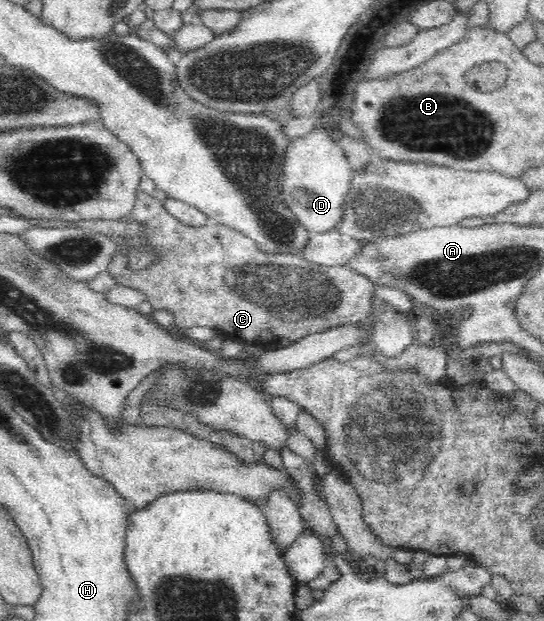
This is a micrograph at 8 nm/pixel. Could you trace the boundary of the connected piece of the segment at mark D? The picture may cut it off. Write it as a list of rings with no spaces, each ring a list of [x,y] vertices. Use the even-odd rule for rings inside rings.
[[[320,126],[289,144],[281,168],[279,189],[285,205],[293,211],[305,230],[310,234],[325,234],[325,232],[335,231],[337,224],[342,221],[345,196],[356,174],[342,146],[323,126]]]

